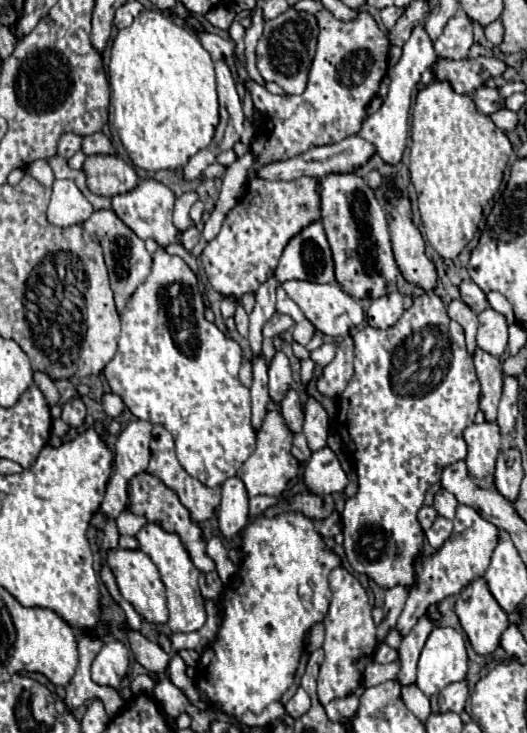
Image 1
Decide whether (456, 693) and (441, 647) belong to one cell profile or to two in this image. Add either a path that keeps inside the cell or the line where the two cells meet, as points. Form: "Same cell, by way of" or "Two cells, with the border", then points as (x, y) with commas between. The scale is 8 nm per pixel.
Two cells, with the border (429, 697), (433, 695), (438, 695), (442, 690), (444, 690), (444, 688), (446, 688), (446, 686), (449, 686), (450, 684), (465, 681)

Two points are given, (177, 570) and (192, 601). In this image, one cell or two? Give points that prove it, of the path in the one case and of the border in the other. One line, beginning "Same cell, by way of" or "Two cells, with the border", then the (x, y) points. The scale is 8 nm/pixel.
Same cell, by way of (183, 588)

